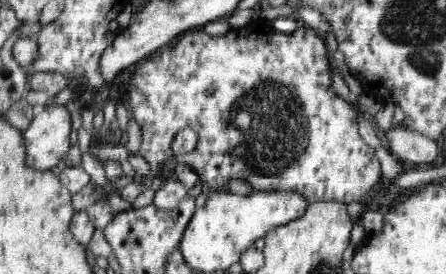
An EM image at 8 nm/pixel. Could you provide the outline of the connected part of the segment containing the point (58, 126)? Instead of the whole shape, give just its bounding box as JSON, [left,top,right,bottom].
[23,105,71,170]

